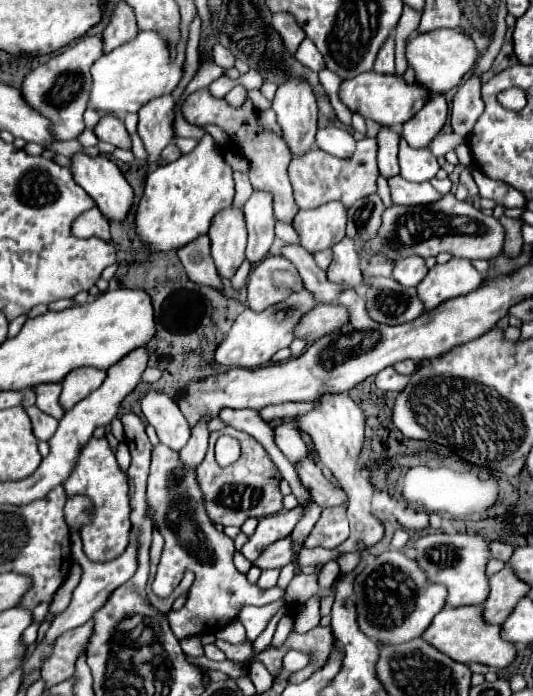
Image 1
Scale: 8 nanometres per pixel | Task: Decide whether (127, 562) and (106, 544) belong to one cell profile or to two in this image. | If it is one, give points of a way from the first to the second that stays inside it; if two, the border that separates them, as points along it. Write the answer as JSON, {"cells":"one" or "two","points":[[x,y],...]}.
{"cells":"two","points":[[78,535],[82,542],[85,556],[93,562],[101,563],[117,559],[129,545],[132,533]]}

